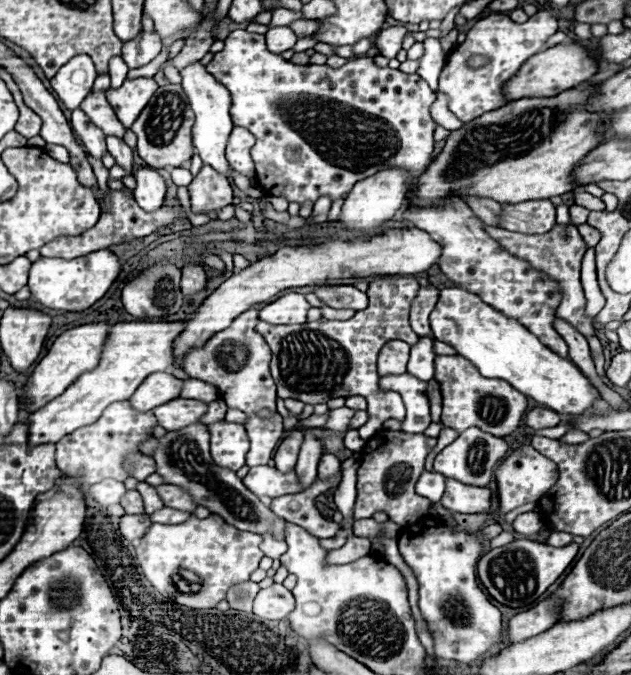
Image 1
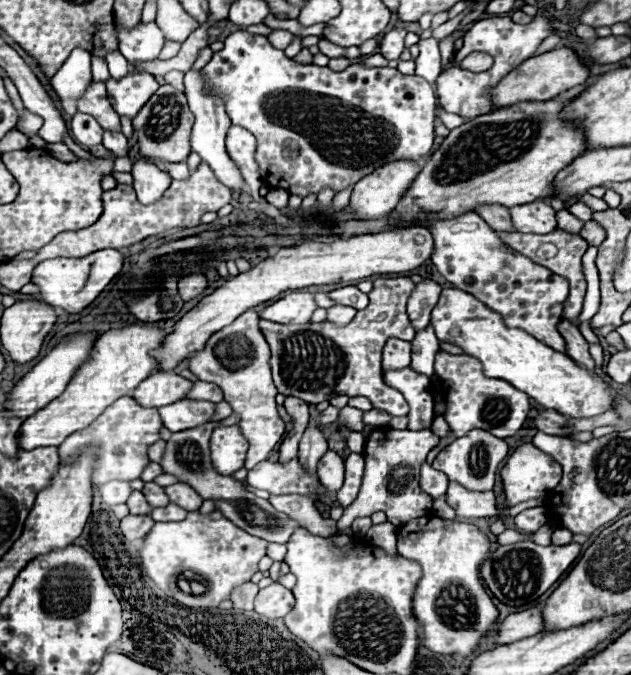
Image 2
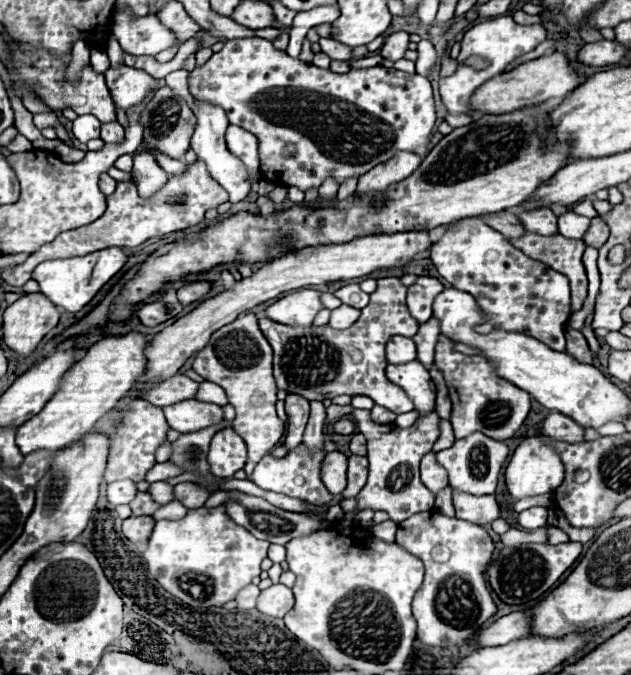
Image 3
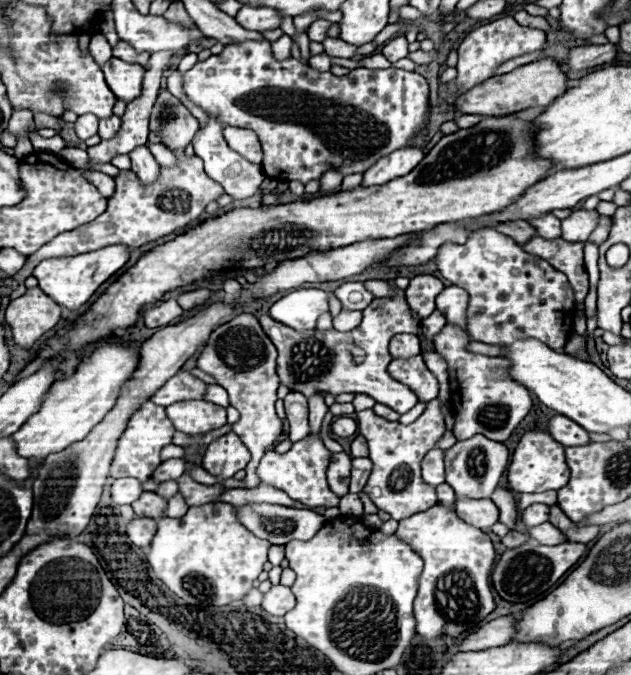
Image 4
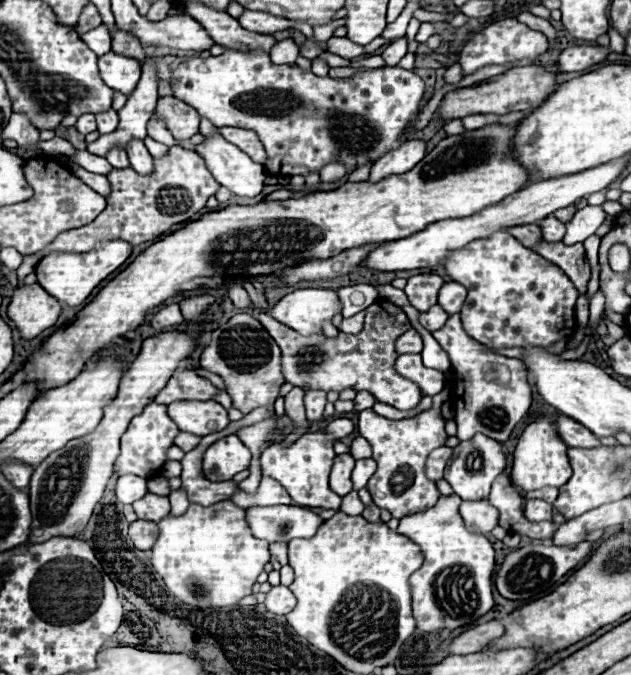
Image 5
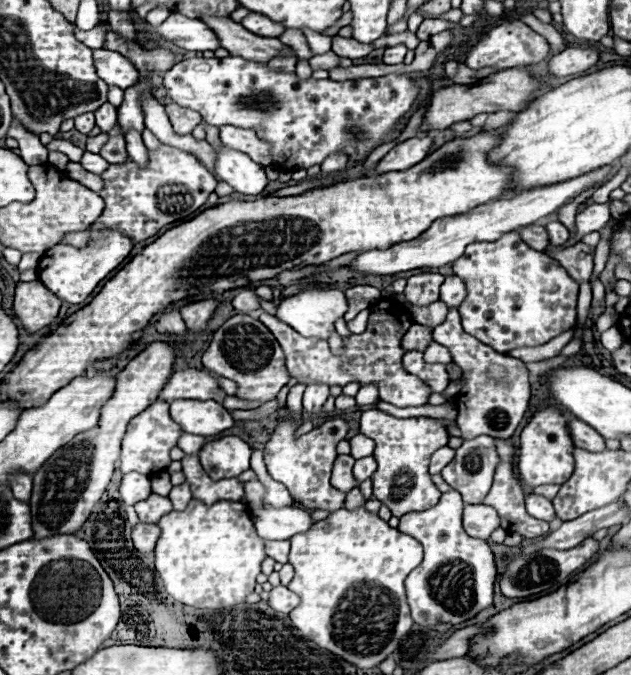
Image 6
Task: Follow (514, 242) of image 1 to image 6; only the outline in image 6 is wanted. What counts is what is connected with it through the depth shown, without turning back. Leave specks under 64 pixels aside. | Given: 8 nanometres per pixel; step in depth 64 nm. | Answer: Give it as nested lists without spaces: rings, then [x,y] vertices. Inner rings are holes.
[[[578,242],[570,248],[562,248],[562,246],[548,246],[544,250],[544,254],[548,254],[550,258],[554,258],[556,262],[560,262],[566,272],[578,282],[584,284],[590,280],[592,276],[592,248],[588,248],[584,242]]]

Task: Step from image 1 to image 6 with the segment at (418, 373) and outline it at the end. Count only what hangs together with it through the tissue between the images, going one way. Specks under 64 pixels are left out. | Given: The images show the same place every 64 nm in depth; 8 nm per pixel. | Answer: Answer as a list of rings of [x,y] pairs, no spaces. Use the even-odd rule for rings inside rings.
[[[440,300],[428,306],[412,306],[414,322],[428,326],[428,328],[436,328],[438,324],[442,324],[442,320],[446,320],[446,314],[448,314],[448,308]]]

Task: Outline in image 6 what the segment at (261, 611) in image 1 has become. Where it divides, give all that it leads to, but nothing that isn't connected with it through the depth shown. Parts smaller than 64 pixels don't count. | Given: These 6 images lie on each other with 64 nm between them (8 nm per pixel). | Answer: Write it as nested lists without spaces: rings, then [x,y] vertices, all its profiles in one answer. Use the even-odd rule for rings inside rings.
[[[276,586],[276,588],[270,590],[268,604],[270,604],[272,610],[288,614],[288,612],[292,612],[300,604],[300,598],[294,592],[290,592],[286,586]]]

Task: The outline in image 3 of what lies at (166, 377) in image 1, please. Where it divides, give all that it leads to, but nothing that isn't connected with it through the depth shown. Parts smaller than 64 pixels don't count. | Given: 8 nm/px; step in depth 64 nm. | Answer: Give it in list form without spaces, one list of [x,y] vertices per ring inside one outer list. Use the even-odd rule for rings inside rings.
[[[176,374],[170,376],[166,380],[160,380],[156,386],[138,390],[138,398],[154,404],[154,406],[170,406],[182,400],[190,400],[194,398],[198,390],[198,382],[190,380],[184,374]]]

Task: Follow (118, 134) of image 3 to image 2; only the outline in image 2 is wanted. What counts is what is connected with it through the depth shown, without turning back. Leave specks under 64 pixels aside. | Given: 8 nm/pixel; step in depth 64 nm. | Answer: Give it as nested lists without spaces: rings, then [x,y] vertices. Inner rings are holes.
[[[104,132],[104,146],[116,156],[116,158],[124,158],[128,156],[130,148],[128,148],[128,140],[122,132]]]

